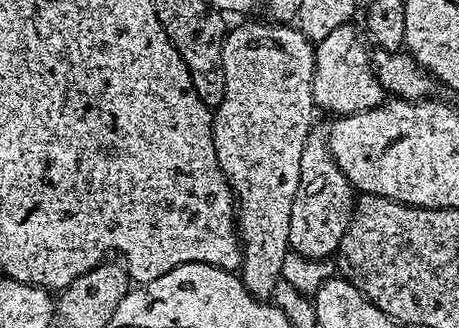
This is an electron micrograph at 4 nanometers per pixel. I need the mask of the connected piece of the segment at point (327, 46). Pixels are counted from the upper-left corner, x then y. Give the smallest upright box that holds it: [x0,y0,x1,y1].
[312,24,385,115]

